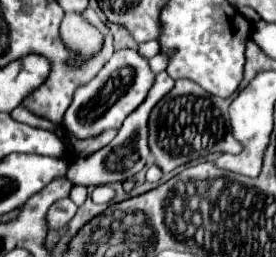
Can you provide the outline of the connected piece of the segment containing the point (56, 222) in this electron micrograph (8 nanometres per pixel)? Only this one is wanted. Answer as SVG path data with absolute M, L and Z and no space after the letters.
M60 199L56 201L48 213L46 213L46 223L48 223L48 229L62 229L68 225L68 221L76 215L76 205L70 201L70 199Z

